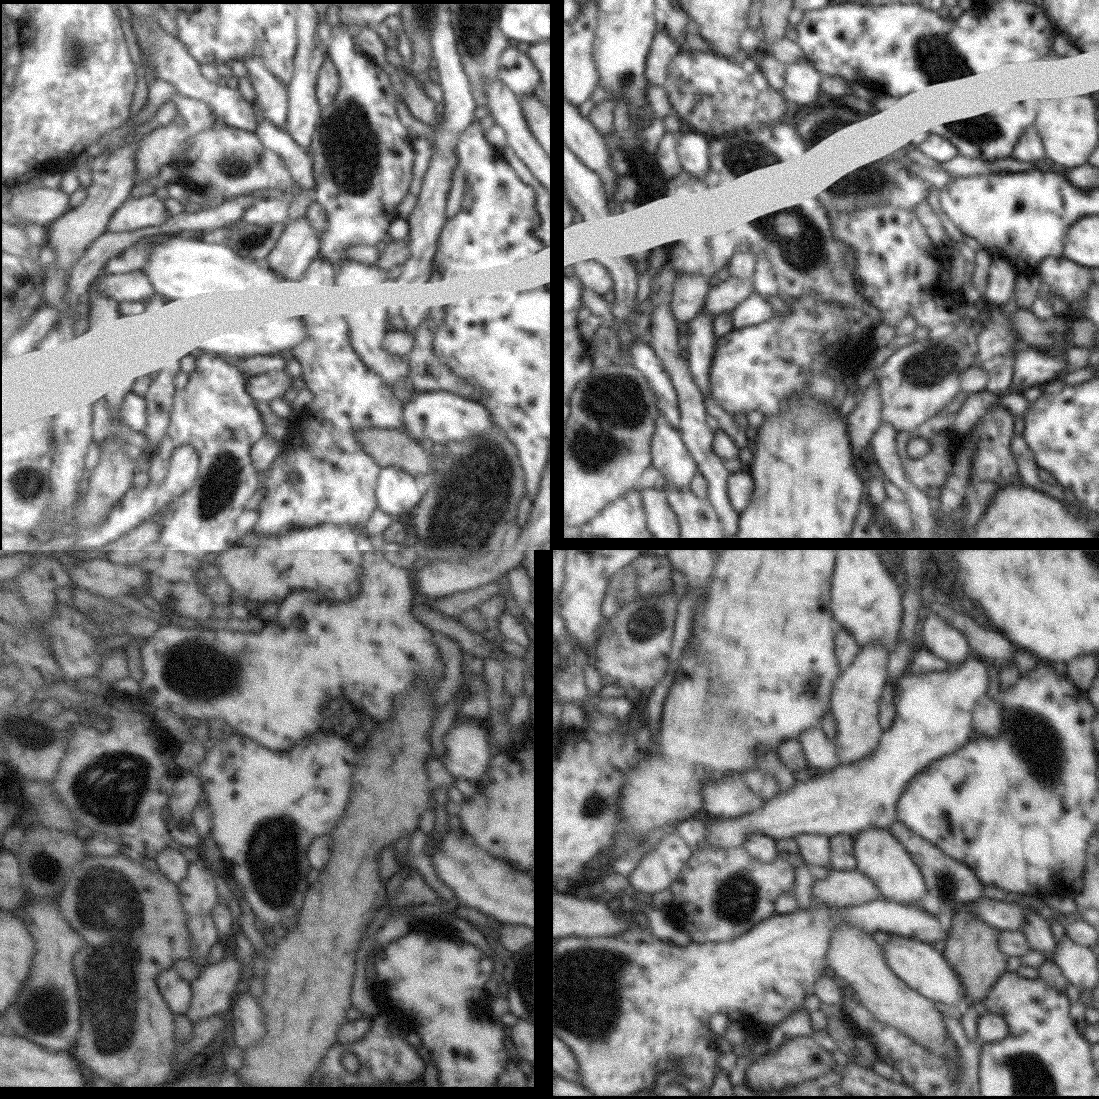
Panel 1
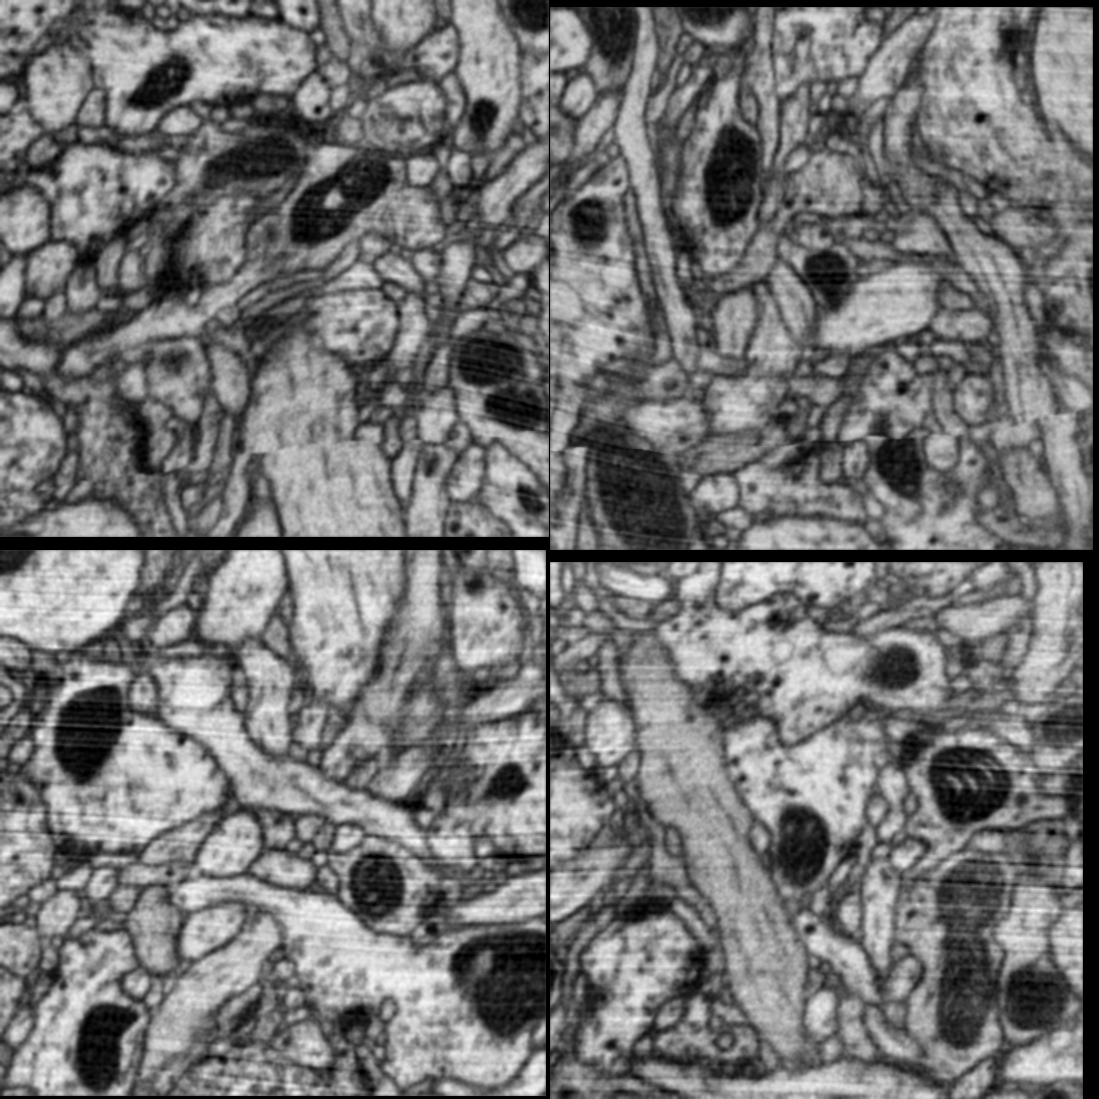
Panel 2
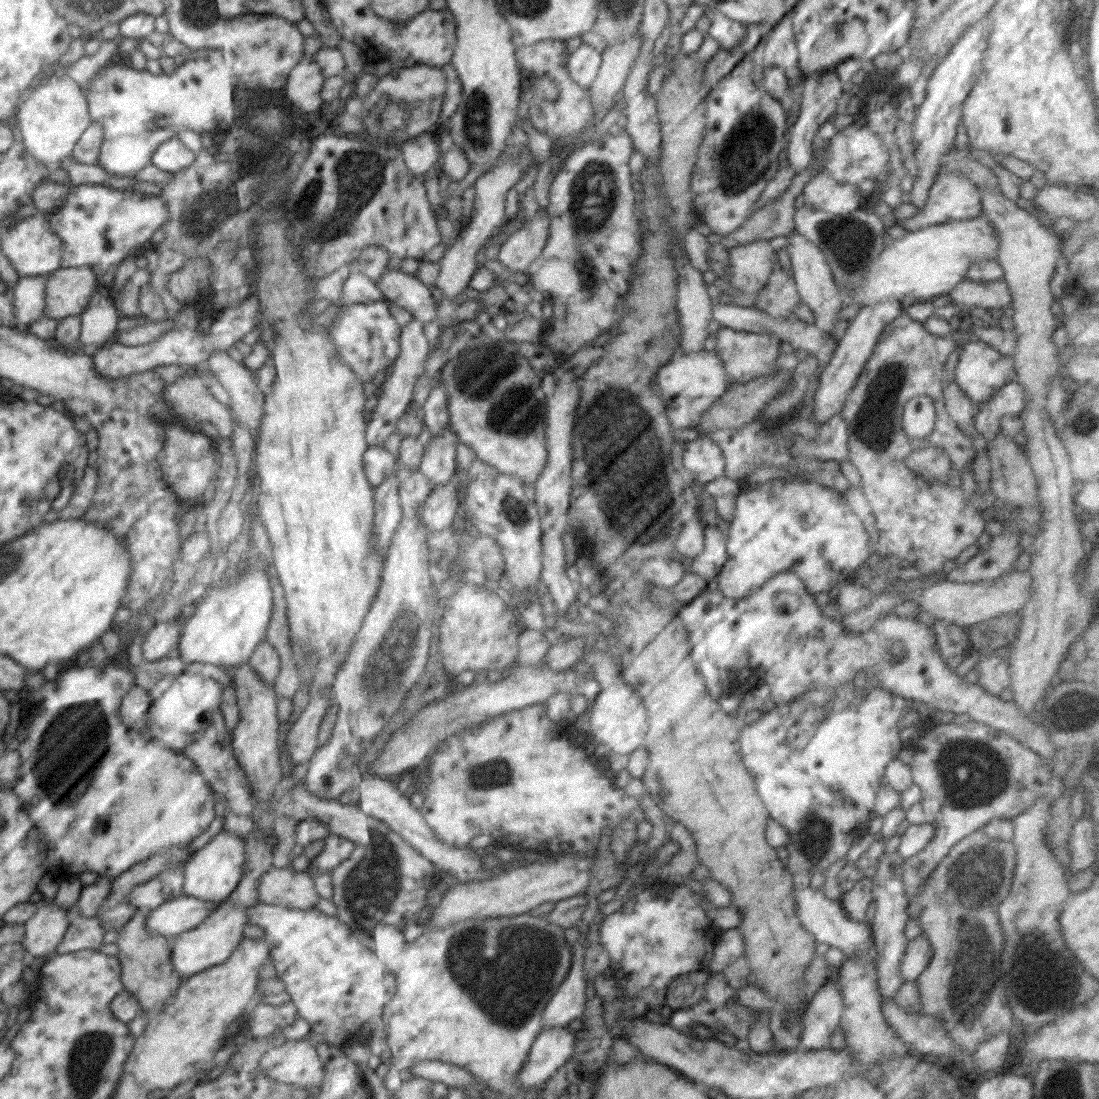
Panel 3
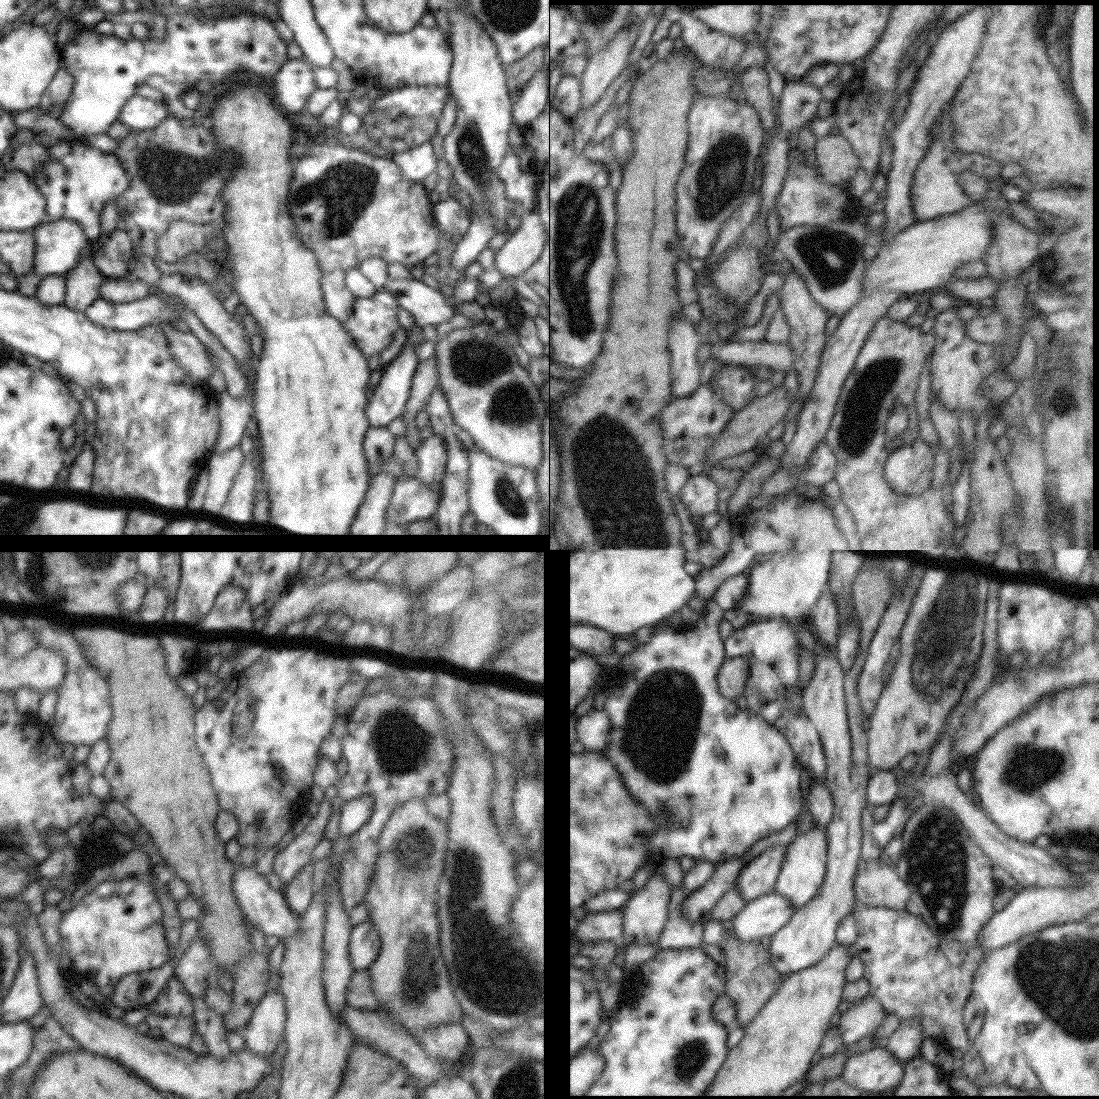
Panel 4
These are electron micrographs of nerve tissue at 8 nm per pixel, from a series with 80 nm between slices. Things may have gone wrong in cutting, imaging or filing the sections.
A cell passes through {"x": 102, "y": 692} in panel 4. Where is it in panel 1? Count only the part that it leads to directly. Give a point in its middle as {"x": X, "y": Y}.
{"x": 466, "y": 747}

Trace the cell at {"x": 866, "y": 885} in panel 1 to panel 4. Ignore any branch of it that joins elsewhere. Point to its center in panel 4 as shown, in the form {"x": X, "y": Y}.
{"x": 874, "y": 884}

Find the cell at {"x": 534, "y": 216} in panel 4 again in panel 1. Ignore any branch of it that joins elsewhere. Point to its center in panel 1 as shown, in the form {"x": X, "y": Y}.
{"x": 589, "y": 272}

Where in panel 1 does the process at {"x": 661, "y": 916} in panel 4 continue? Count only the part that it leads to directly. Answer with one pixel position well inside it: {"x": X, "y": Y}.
{"x": 1078, "y": 965}

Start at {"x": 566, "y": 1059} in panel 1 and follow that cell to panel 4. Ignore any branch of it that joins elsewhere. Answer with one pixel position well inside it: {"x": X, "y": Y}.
{"x": 24, "y": 999}

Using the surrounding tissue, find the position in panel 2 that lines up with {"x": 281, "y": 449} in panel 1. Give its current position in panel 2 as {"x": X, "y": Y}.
{"x": 840, "y": 448}

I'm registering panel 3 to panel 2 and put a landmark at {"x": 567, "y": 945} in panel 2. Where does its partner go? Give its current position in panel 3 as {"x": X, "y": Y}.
{"x": 580, "y": 922}

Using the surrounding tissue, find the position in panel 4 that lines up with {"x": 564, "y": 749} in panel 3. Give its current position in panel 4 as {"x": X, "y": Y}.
{"x": 28, "y": 741}

